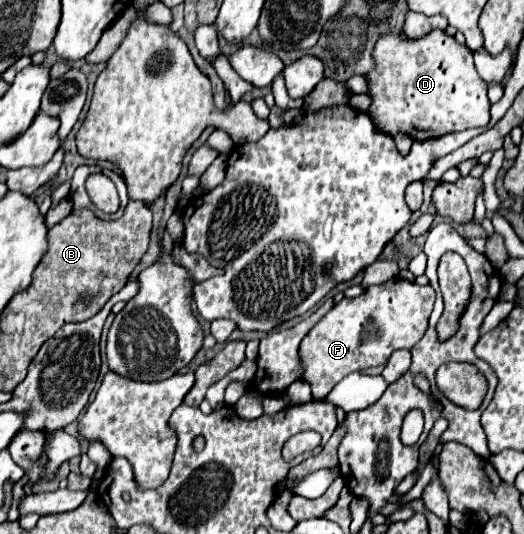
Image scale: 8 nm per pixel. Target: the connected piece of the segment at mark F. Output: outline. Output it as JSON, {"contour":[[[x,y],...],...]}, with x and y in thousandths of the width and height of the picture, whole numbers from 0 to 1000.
{"contour":[[[767,521],[702,536],[683,558],[649,562],[573,644],[580,712],[595,723],[595,745],[618,749],[641,715],[668,697],[737,682],[744,663],[760,652],[782,655],[809,629],[824,577],[828,543]]]}

